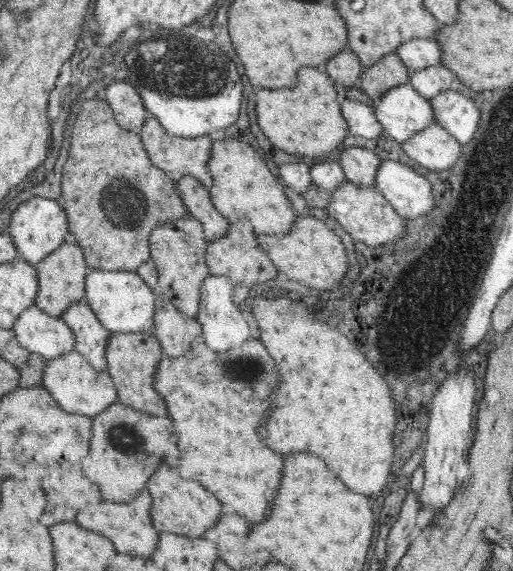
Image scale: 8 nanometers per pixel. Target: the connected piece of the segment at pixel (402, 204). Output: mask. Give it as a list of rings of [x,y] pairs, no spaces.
[[[380,162],[375,168],[375,188],[405,219],[426,216],[434,208],[432,184],[412,168],[398,162]]]

